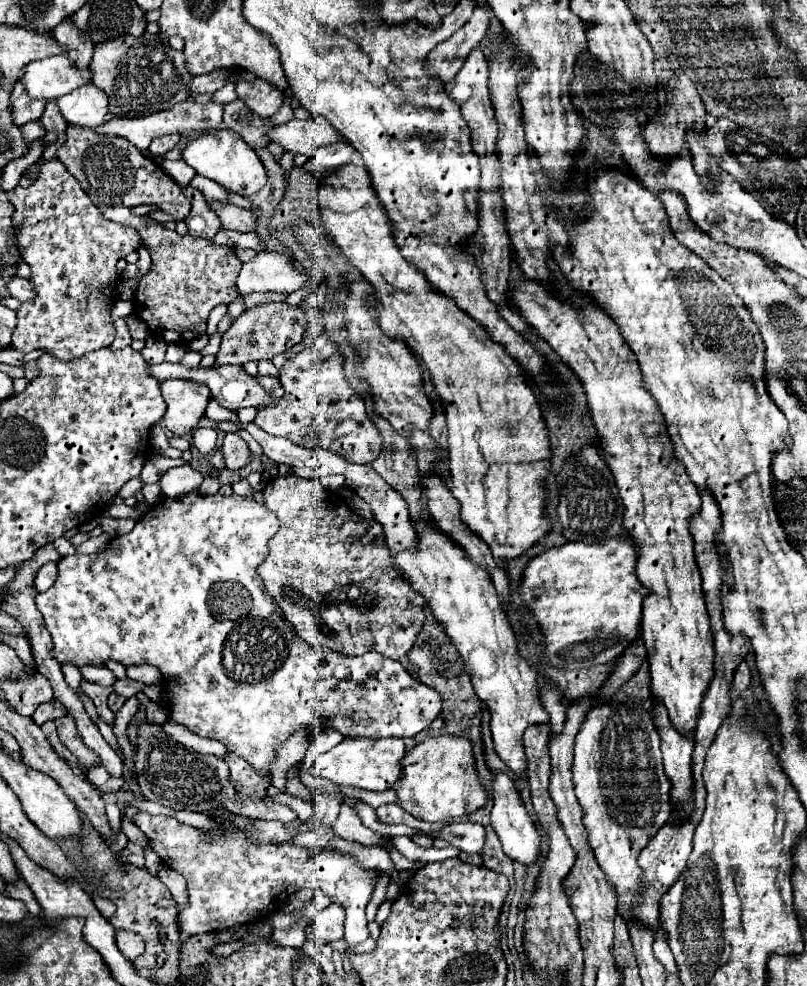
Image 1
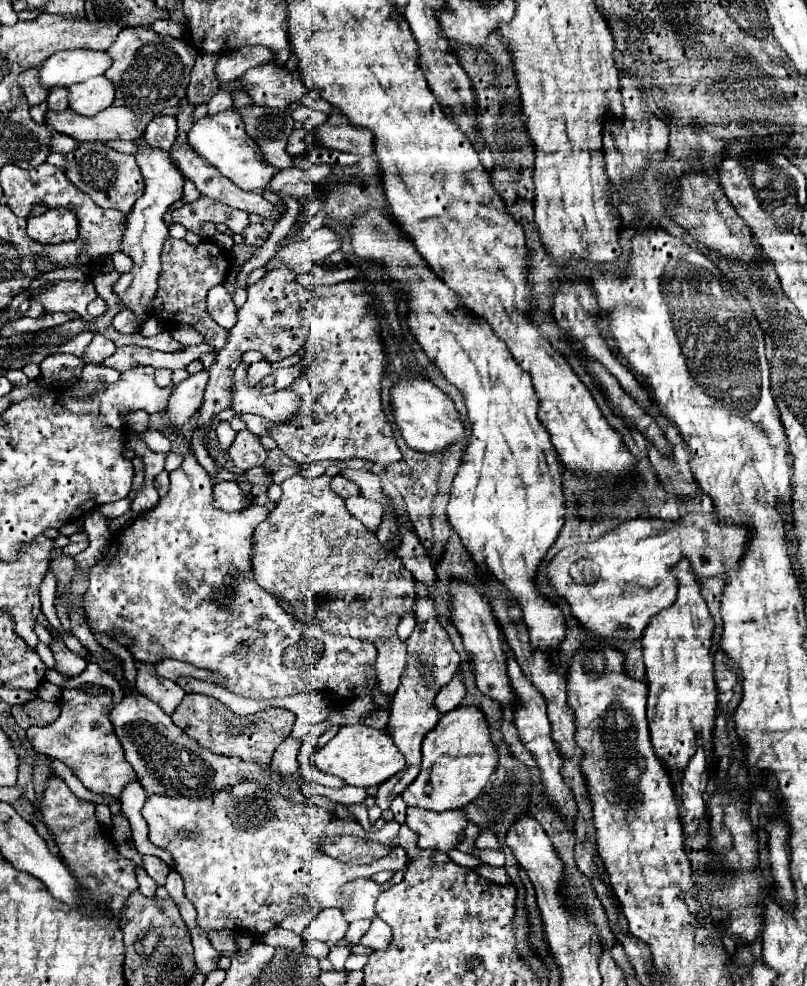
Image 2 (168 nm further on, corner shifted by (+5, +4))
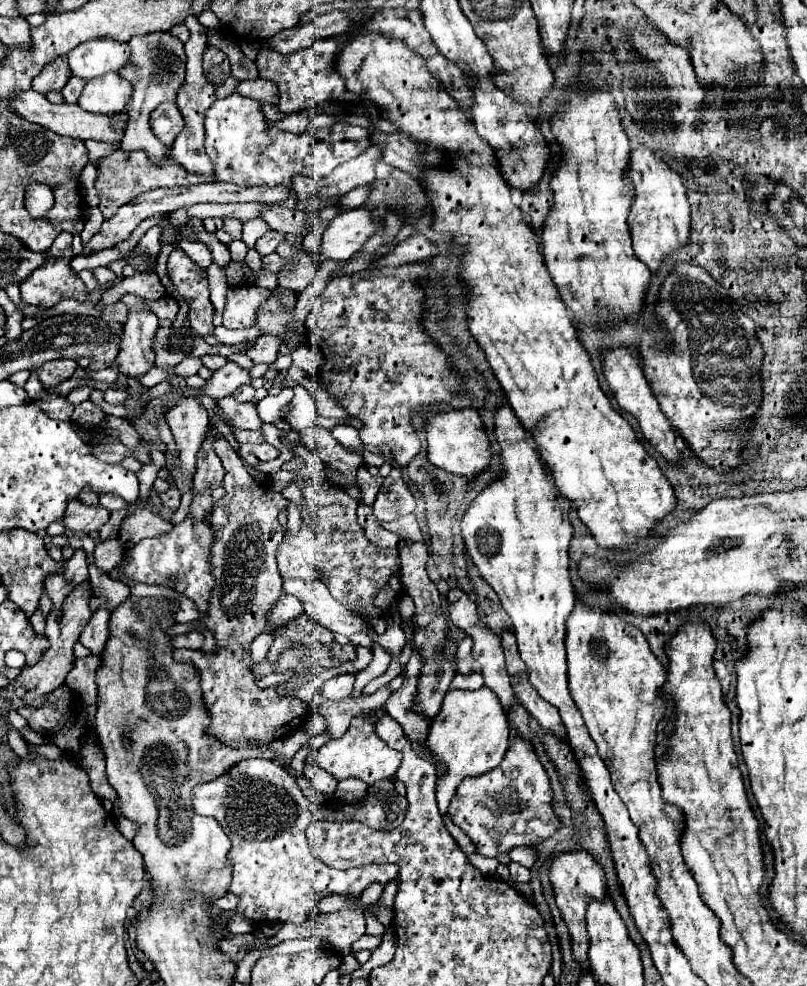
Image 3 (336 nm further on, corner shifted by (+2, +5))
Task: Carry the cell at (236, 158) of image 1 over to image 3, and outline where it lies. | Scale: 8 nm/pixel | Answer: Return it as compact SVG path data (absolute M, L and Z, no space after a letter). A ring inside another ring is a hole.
M237 93L217 99L205 113L205 149L211 161L215 163L215 175L217 179L225 183L235 183L241 187L253 187L253 185L291 185L291 177L295 173L309 173L311 161L317 161L317 151L312 145L316 142L324 145L335 141L359 141L365 143L367 148L371 144L372 134L366 128L353 125L345 125L337 122L330 128L303 135L283 133L283 131L271 131L267 129L265 117L261 113L259 101L245 99Z

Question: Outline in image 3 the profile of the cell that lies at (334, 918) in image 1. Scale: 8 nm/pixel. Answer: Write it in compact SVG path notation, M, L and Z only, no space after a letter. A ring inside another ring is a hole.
M341 909L341 911L333 911L333 913L321 913L315 919L315 937L331 943L335 947L335 951L339 951L341 955L349 955L351 943L355 943L363 933L365 933L365 917L361 911Z

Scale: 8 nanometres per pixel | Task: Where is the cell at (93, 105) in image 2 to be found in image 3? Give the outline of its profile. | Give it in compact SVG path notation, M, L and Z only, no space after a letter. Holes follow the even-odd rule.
M107 73L85 83L79 97L79 107L83 107L89 113L115 115L123 111L129 97L131 85L123 83L123 79L117 73Z

